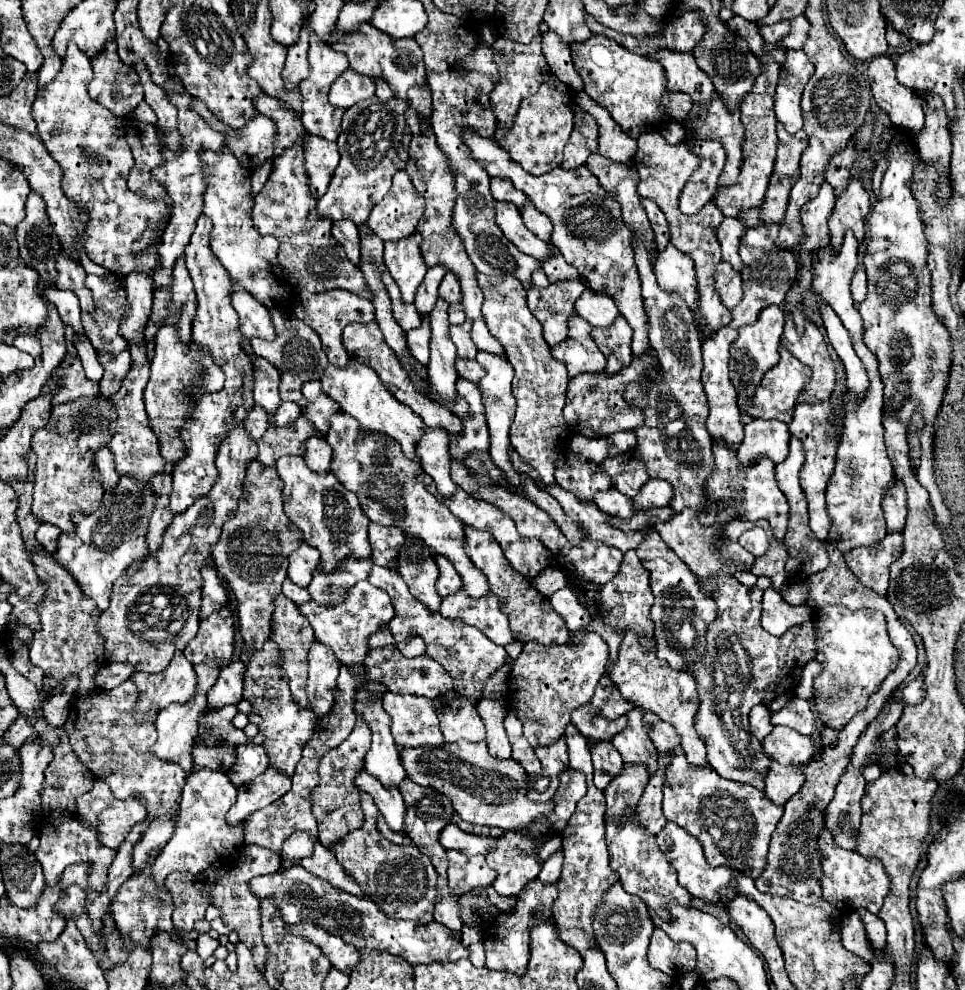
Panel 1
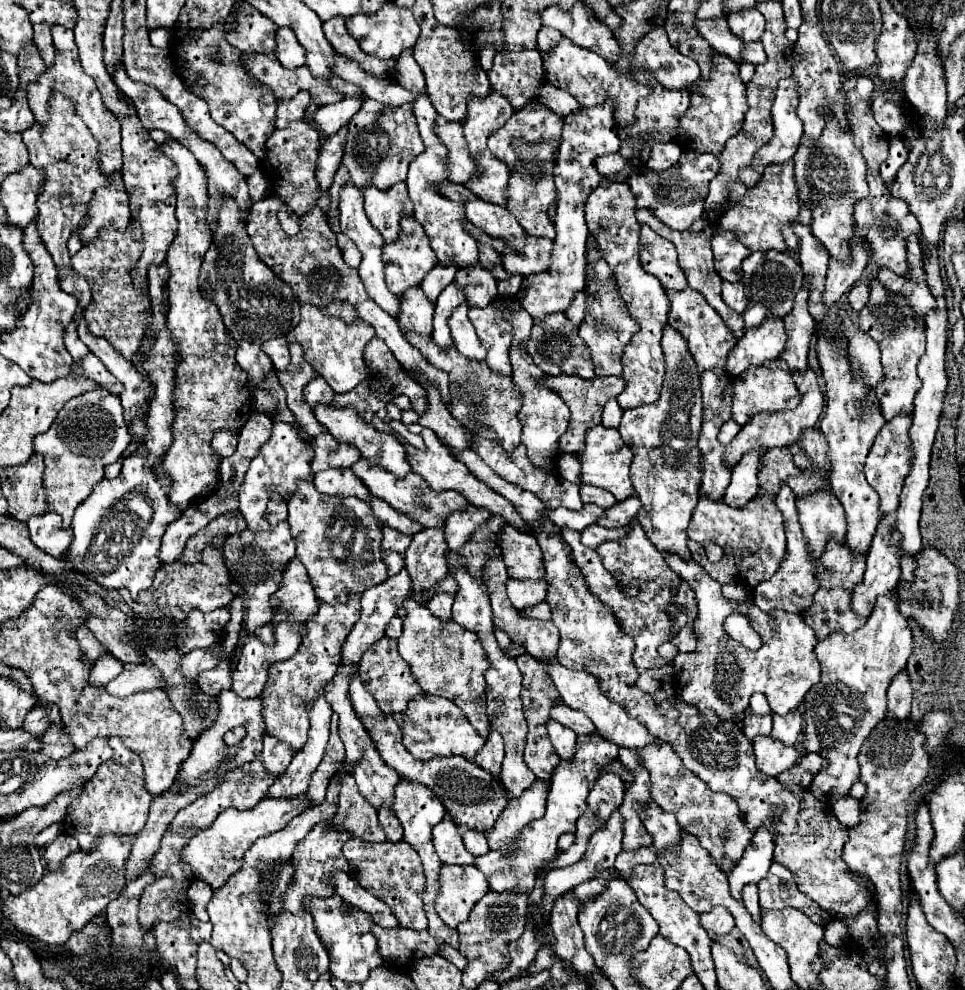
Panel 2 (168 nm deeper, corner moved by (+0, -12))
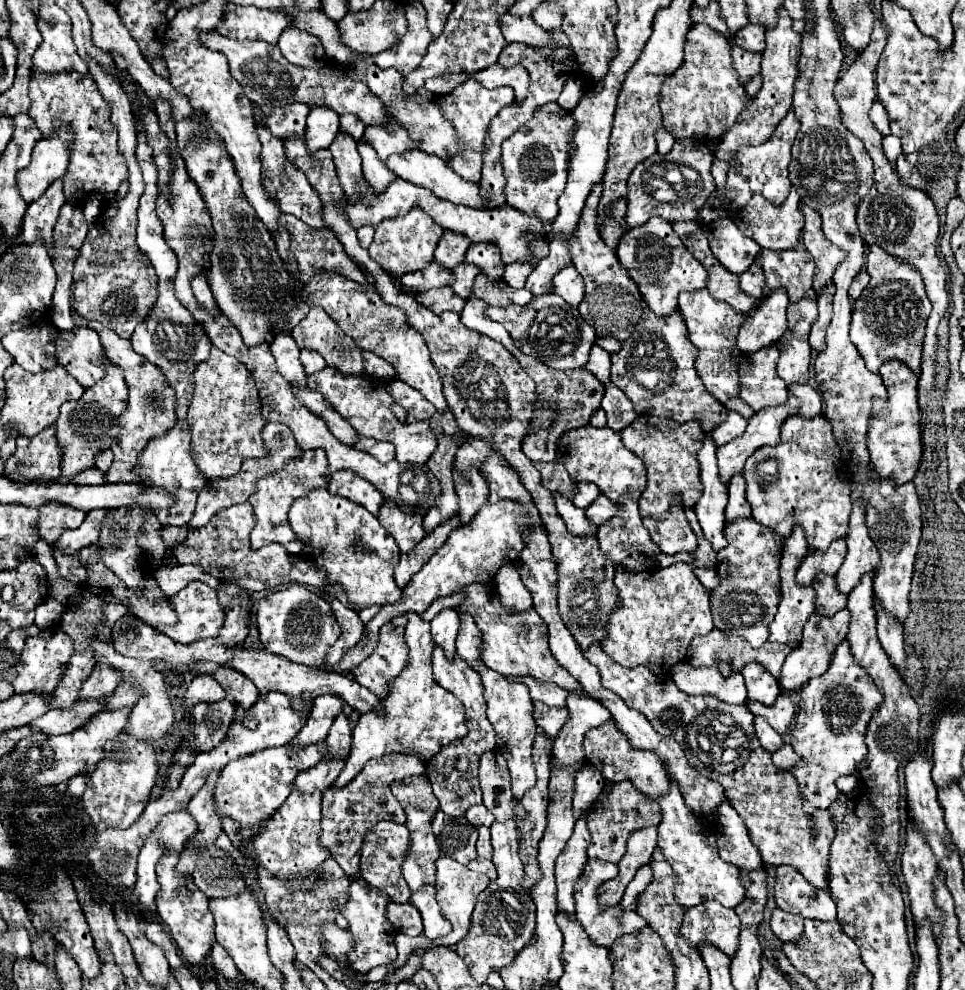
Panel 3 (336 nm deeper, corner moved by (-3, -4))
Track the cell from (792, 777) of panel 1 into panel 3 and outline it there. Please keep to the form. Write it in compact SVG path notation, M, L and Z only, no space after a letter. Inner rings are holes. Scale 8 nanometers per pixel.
M717 901L692 906L684 914L682 936L688 940L690 946L710 942L732 958L738 948L738 932L740 920L734 908L724 908Z

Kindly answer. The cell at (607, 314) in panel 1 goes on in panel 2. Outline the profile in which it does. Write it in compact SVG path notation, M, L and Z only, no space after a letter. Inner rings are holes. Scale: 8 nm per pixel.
M577 292L577 294L573 296L573 300L571 300L571 306L565 310L565 316L567 316L575 326L579 326L579 324L583 322L585 308L587 308L587 304L585 304L585 292Z

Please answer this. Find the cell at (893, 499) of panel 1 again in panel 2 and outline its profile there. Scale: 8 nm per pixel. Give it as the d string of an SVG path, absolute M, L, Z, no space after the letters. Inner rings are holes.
M899 414L891 422L887 422L881 432L877 434L869 456L867 456L864 474L869 486L875 488L875 492L881 498L881 512L891 514L899 506L899 494L903 488L903 482L911 470L911 458L913 458L913 446L909 440L909 428L911 428L911 414Z

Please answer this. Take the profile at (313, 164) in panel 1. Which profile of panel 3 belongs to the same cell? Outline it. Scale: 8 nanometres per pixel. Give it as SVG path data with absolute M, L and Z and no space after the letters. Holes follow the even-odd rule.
M344 114L344 116L340 118L340 130L342 130L342 134L352 136L356 142L362 138L364 128L366 128L366 126L364 126L354 114Z

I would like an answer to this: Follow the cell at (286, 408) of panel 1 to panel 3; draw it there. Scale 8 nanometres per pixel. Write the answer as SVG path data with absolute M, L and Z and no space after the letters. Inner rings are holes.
M304 450L298 458L288 460L280 470L272 472L268 476L262 476L258 480L256 492L248 498L248 502L254 506L254 514L256 514L256 526L250 532L252 548L258 550L270 542L280 542L288 550L288 554L308 554L308 546L302 544L298 540L298 536L290 530L288 510L296 498L306 496L312 488L326 486L328 478L330 478L330 470L326 464L324 450Z

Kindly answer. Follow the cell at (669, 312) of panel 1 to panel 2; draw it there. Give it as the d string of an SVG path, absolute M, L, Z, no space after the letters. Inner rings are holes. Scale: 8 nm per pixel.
M667 326L661 344L667 362L667 374L659 404L639 406L635 410L623 412L619 434L635 454L631 464L633 486L643 504L637 514L639 524L659 552L671 552L689 558L691 554L687 548L687 524L699 502L701 482L701 454L697 448L703 418L699 398L701 380L691 354L687 354L687 344L681 334L677 334L677 330Z

